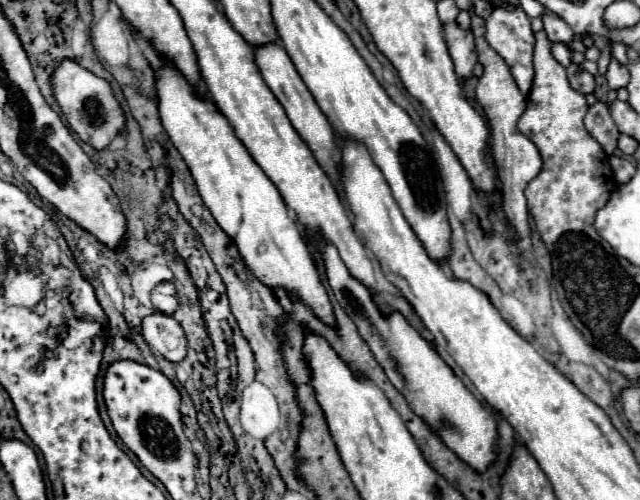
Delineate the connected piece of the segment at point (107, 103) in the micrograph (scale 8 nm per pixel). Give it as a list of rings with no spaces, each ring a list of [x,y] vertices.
[[[62,59],[58,63],[58,67],[54,69],[54,73],[50,75],[50,83],[54,89],[56,103],[62,109],[62,115],[66,117],[72,131],[84,143],[92,145],[94,149],[104,149],[118,135],[118,131],[122,131],[124,115],[122,115],[122,109],[120,109],[118,101],[114,99],[112,89],[106,79],[96,77],[94,73],[90,73],[88,69],[84,69],[82,65],[78,65],[72,59]]]

